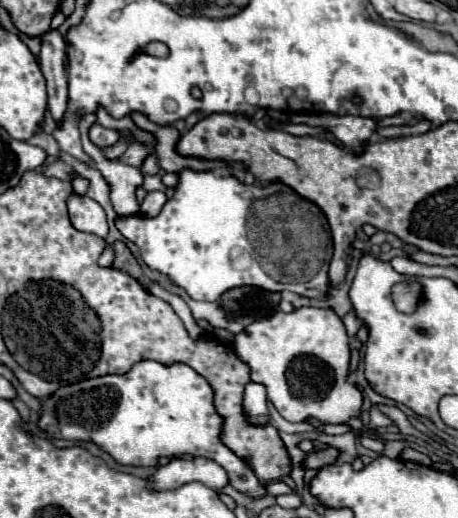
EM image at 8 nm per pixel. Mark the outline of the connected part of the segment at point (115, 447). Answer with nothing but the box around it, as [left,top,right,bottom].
[39,360,295,498]

